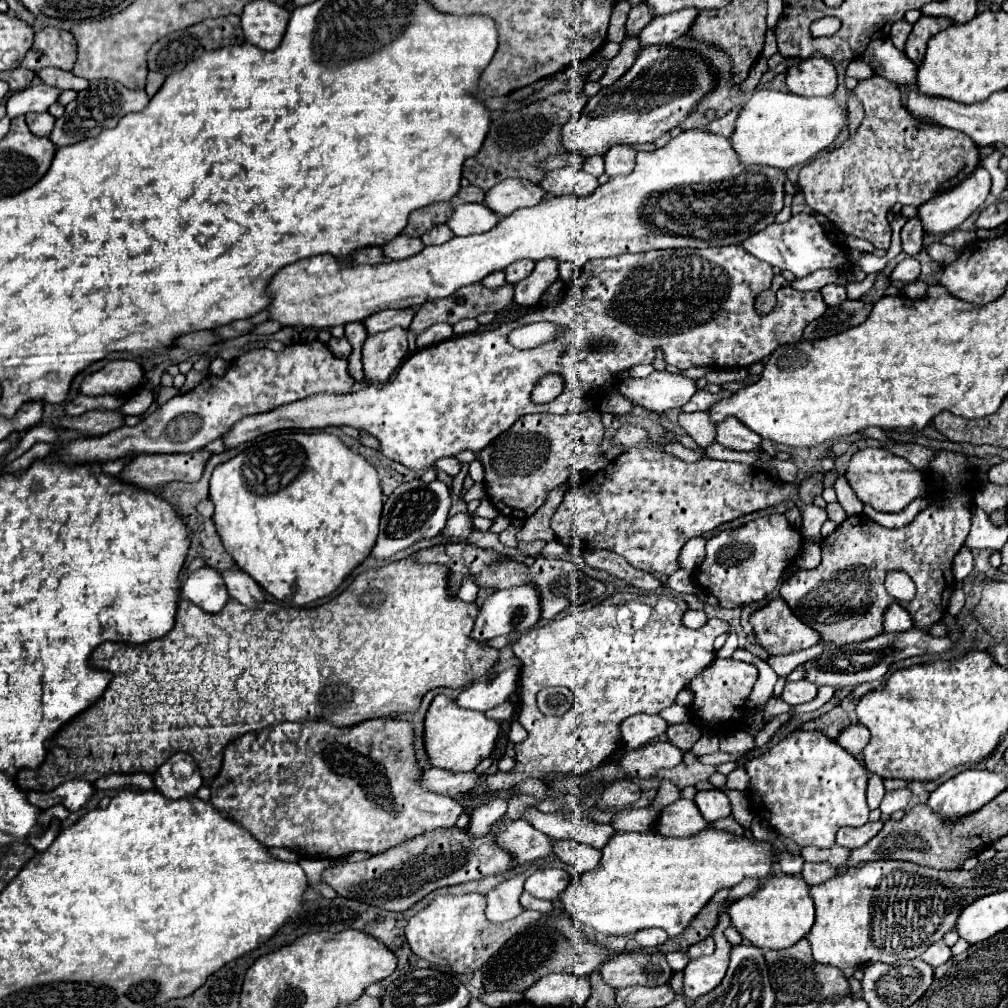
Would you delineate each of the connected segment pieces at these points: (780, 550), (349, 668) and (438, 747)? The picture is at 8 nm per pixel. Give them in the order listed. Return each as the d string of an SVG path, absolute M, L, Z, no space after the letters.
M784 514L762 516L740 528L722 530L720 534L712 536L706 542L706 560L702 562L700 570L696 570L696 580L698 580L700 588L704 588L706 594L716 596L720 600L722 608L740 608L740 606L746 606L752 602L760 602L760 600L768 598L780 586L782 572L796 560L800 548L802 548L802 536L798 530L794 530L788 524Z
M414 554L398 560L398 562L390 562L382 568L374 568L368 570L360 576L356 576L356 580L334 600L322 604L322 606L314 606L314 608L284 608L276 602L262 602L256 608L244 608L238 600L230 598L224 606L222 612L218 614L208 614L204 610L200 610L198 606L180 600L178 604L178 612L176 612L176 624L174 628L158 638L158 640L150 640L146 644L122 644L122 642L104 642L100 644L92 656L90 662L96 664L96 668L100 670L112 670L114 678L108 684L106 692L102 694L102 700L98 700L94 706L90 706L88 710L84 710L82 714L78 714L74 720L70 720L48 744L48 756L44 760L42 766L34 768L34 770L20 770L16 776L16 782L20 788L24 790L36 790L36 792L50 792L54 790L58 784L66 782L66 780L74 780L74 778L82 778L88 782L96 782L100 776L106 776L110 772L120 772L120 774L134 774L134 772L146 772L152 774L156 770L156 766L160 766L166 758L170 758L174 752L186 752L196 760L196 766L202 774L204 780L212 780L222 766L222 750L228 742L232 742L234 738L246 734L246 732L258 732L266 726L278 724L278 722L306 722L306 720L332 720L336 726L352 726L358 724L362 720L368 718L376 718L376 716L398 716L404 712L416 712L420 706L422 696L438 686L448 686L448 688L464 688L468 684L472 684L474 680L478 680L480 676L484 676L498 660L500 650L490 648L482 642L476 642L470 638L472 626L474 626L474 618L478 614L478 604L476 602L462 602L458 596L454 596L450 592L450 570L440 566L440 564L420 564L416 560Z
M438 694L426 714L424 722L424 744L432 766L450 772L470 772L494 750L500 732L498 720L488 720L484 712L472 712L468 708L456 706L456 702L444 694Z

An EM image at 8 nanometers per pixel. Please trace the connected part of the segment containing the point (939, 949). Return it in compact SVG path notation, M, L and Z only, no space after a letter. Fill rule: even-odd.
M940 940L940 942L932 944L932 946L928 946L920 958L922 958L926 964L932 964L932 966L936 968L936 966L948 962L950 956L952 956L952 954L950 954L950 948Z

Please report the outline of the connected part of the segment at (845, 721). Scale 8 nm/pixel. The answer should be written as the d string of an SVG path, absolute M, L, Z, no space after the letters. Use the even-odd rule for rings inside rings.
M836 706L834 710L830 710L828 714L822 714L820 718L812 720L812 722L806 722L804 728L810 728L810 730L822 730L824 734L828 734L830 738L838 738L838 734L850 726L850 718L848 714L842 710L842 706Z

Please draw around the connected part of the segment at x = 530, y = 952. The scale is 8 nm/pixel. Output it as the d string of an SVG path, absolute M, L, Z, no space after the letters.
M534 924L534 926L526 928L524 932L516 934L512 940L508 940L508 944L504 944L504 948L500 948L500 952L482 966L482 974L484 974L482 982L488 992L494 992L494 990L526 992L542 976L548 976L554 972L588 976L600 964L608 962L620 954L628 954L628 950L610 950L610 948L602 946L594 936L586 936L584 942L574 944L564 932L556 930L554 926Z

